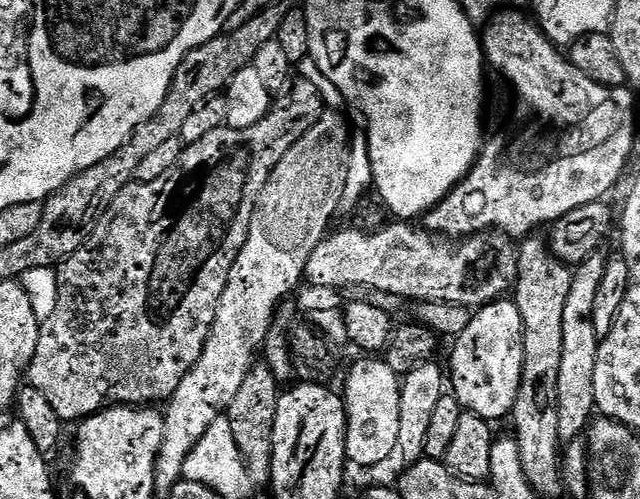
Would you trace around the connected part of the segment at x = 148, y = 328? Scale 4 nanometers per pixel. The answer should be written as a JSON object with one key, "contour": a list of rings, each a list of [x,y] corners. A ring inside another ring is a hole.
{"contour":[[[311,80],[308,85],[299,85],[297,91],[289,91],[289,101],[283,101],[274,106],[270,113],[264,115],[263,119],[256,123],[253,127],[248,129],[233,129],[233,128],[220,128],[215,130],[214,133],[207,134],[199,142],[193,142],[188,144],[184,148],[180,158],[177,159],[177,163],[174,167],[174,171],[168,173],[166,176],[159,179],[155,179],[152,182],[141,182],[134,180],[130,185],[127,185],[117,195],[117,199],[113,199],[113,203],[107,209],[103,210],[103,216],[99,218],[99,222],[96,223],[94,231],[89,235],[89,239],[83,246],[78,249],[73,255],[69,255],[69,259],[65,259],[63,264],[58,266],[55,278],[57,279],[57,307],[53,311],[53,315],[49,315],[49,319],[45,319],[39,326],[39,338],[37,339],[37,351],[35,352],[35,358],[31,361],[31,364],[27,366],[25,370],[26,380],[32,387],[37,391],[41,391],[41,395],[45,395],[45,399],[49,399],[50,405],[53,407],[53,411],[57,411],[59,418],[65,423],[82,422],[84,417],[91,417],[94,413],[99,413],[103,409],[110,409],[117,405],[134,405],[136,407],[155,407],[162,403],[170,402],[171,397],[177,391],[177,387],[181,387],[181,379],[185,379],[185,375],[189,375],[189,371],[197,363],[197,359],[201,359],[201,355],[205,351],[205,343],[209,339],[209,331],[213,327],[213,323],[217,319],[217,307],[221,303],[221,295],[225,291],[225,283],[229,283],[229,271],[233,271],[233,263],[237,259],[237,255],[241,251],[241,247],[245,247],[245,239],[249,235],[249,227],[251,226],[251,220],[253,219],[253,211],[255,210],[255,204],[257,203],[257,195],[261,195],[261,187],[265,187],[265,183],[269,179],[269,175],[273,171],[273,167],[277,164],[280,159],[285,155],[285,151],[289,148],[292,143],[303,132],[307,130],[319,118],[320,113],[324,112],[325,105],[323,105],[323,97],[319,94],[318,84],[314,80]]]}

